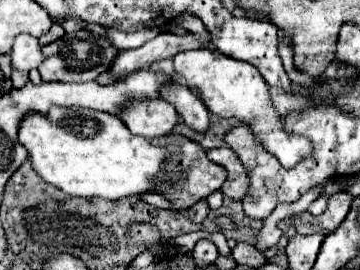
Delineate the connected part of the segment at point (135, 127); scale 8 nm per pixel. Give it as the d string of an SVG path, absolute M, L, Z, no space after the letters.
M135 99L123 107L119 119L131 133L147 139L169 135L179 123L177 111L165 99Z

